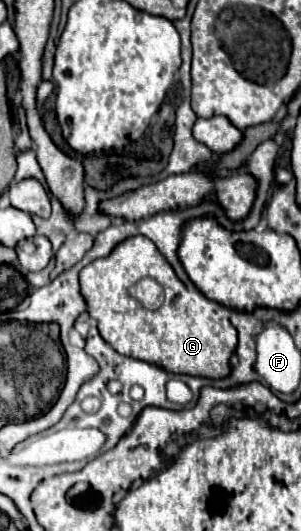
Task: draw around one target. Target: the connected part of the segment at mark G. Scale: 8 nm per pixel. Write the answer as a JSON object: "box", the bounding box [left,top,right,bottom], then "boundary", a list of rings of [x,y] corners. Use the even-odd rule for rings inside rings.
{"box":[81,237,237,379],"boundary":[[[129,237],[109,257],[89,263],[81,271],[81,295],[87,313],[99,321],[101,337],[117,353],[153,363],[169,373],[209,379],[229,375],[229,359],[237,347],[237,331],[229,323],[229,309],[209,301],[205,295],[191,293],[147,237]],[[143,277],[153,277],[165,289],[163,305],[151,315],[127,295],[127,289]]]}

